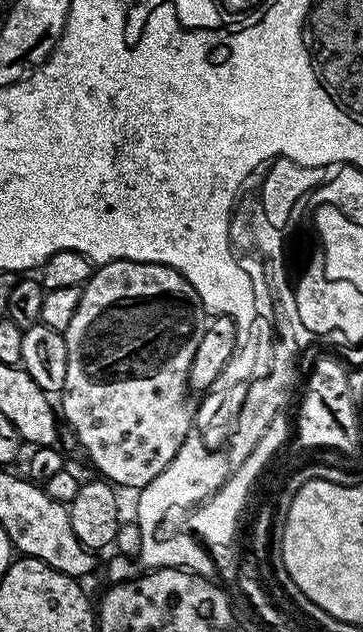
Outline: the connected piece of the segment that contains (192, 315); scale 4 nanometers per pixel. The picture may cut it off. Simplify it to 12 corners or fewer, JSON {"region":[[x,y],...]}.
{"region":[[167,265],[98,266],[61,417],[140,491],[193,428],[208,323]]}

